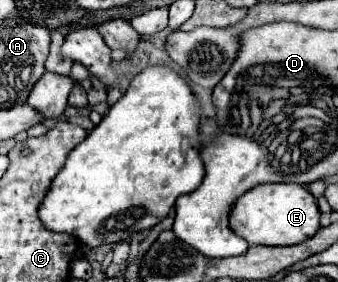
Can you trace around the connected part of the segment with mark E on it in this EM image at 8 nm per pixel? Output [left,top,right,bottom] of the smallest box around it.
[230,184,320,246]

